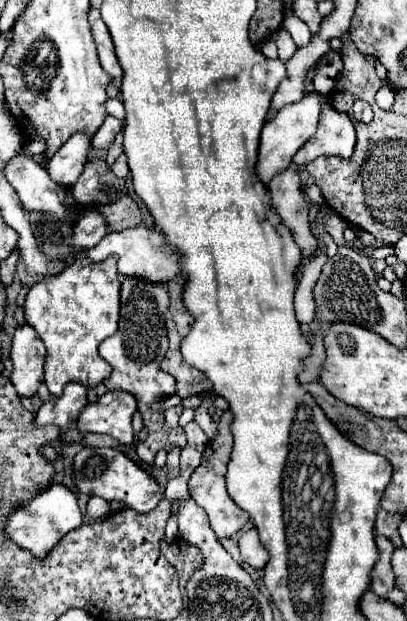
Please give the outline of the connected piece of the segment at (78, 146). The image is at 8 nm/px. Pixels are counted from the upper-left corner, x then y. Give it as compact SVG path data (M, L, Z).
M78 133L72 139L68 139L58 149L58 153L52 159L48 159L46 171L50 179L62 187L74 185L86 163L88 149L90 149L90 139L86 135Z

